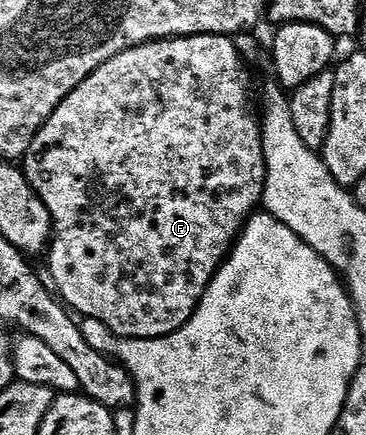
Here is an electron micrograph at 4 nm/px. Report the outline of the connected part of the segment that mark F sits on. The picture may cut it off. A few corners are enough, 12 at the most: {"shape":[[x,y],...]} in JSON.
{"shape":[[229,35],[81,81],[27,150],[58,298],[166,339],[263,202]]}

